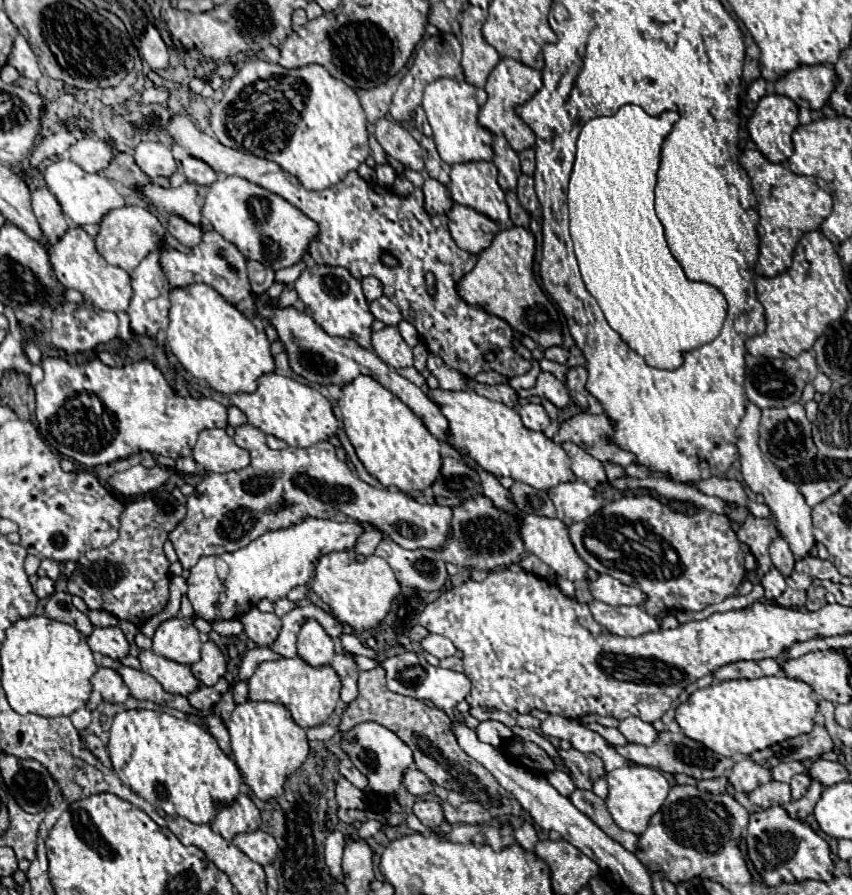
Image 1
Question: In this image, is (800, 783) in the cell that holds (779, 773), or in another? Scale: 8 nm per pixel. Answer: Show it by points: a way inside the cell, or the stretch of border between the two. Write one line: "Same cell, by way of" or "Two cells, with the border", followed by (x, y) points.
Two cells, with the border (790, 784), (790, 781), (792, 780), (792, 777), (794, 777), (794, 775), (807, 772)

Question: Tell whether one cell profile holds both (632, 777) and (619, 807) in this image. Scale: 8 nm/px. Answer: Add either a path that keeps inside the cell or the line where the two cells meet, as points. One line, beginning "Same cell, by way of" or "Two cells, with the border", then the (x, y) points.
Same cell, by way of (629, 792)

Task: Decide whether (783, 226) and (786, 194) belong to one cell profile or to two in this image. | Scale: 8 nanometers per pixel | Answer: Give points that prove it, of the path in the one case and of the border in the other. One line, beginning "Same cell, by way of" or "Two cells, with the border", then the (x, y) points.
Same cell, by way of (802, 212)

